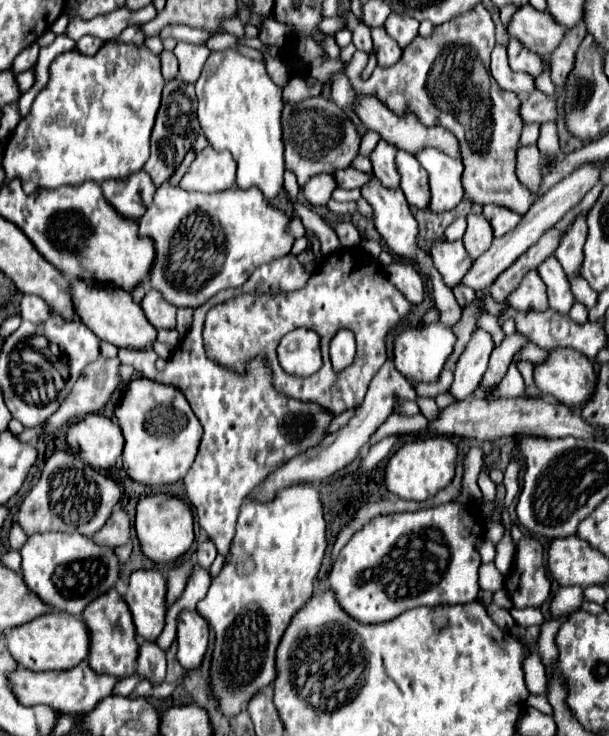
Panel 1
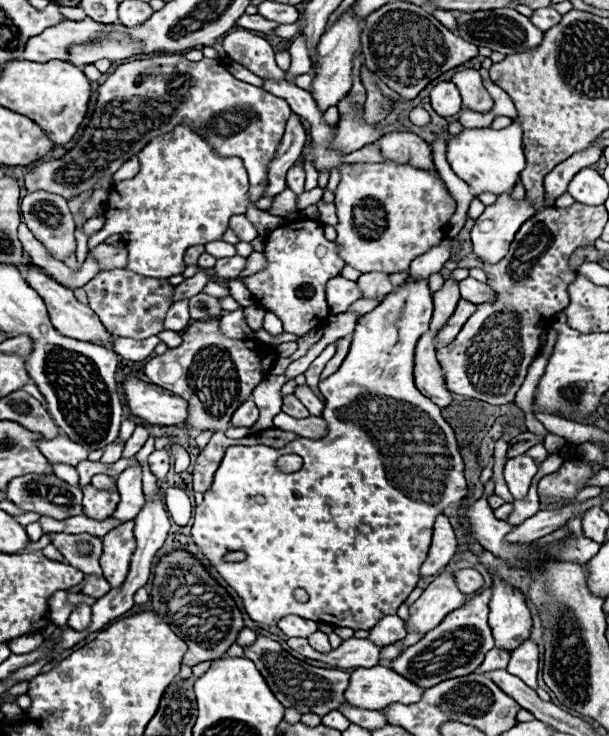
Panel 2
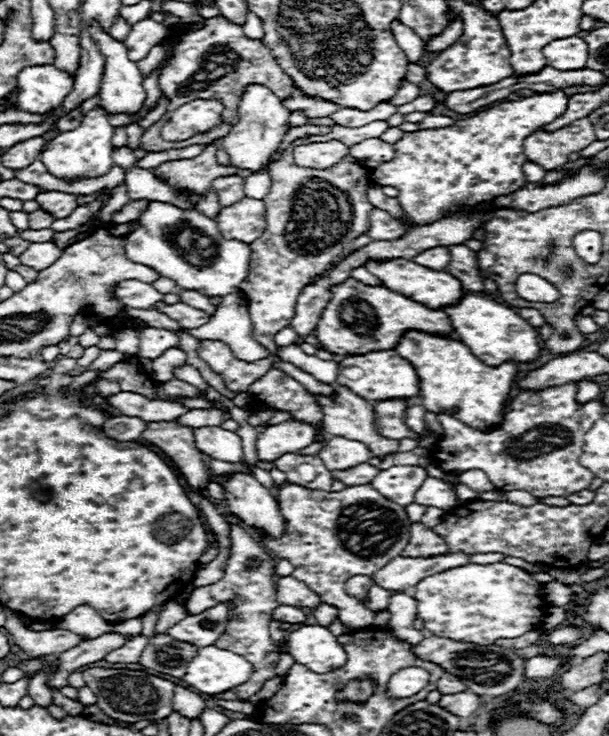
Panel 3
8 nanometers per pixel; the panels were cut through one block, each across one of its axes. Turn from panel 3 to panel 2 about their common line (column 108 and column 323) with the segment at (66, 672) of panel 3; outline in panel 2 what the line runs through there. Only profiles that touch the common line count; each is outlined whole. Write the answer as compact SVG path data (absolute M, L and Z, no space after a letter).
M314 632L314 634L310 634L308 636L308 642L310 642L310 646L314 648L314 650L330 650L332 646L330 646L330 642L328 642L328 636L324 634L324 632Z

